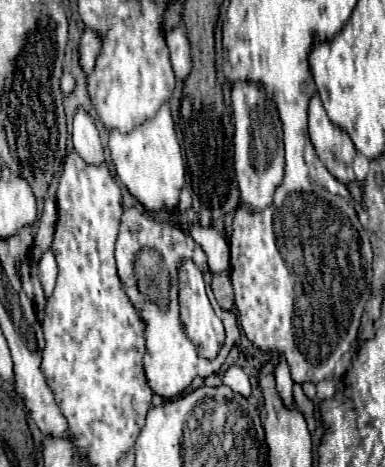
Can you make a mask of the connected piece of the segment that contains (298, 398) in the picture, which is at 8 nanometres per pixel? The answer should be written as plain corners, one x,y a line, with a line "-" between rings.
294,384
294,402
296,402
296,410
308,422
308,428
314,430
314,404
312,404
312,400
306,398
306,394
302,392
300,384

